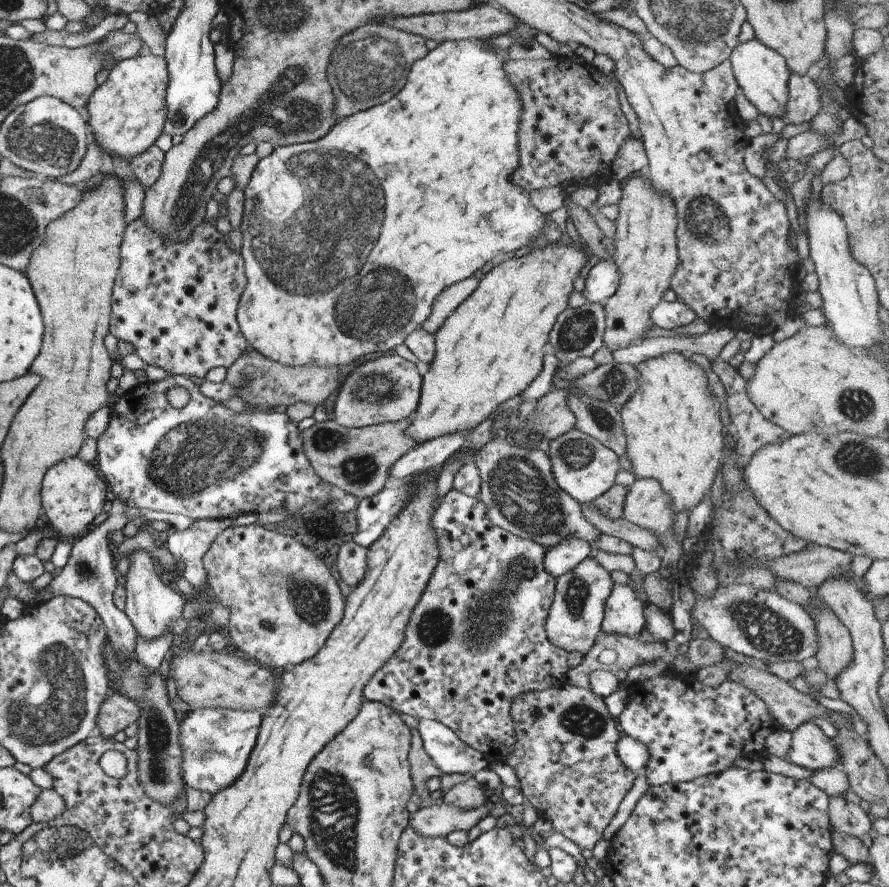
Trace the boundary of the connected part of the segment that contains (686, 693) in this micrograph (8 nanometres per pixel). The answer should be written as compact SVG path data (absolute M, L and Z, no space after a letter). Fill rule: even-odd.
M665 671L655 677L642 678L626 688L628 700L621 714L616 718L616 726L621 736L625 735L638 740L647 747L647 764L643 768L649 786L679 784L689 782L700 776L717 774L733 767L733 762L743 758L749 751L765 750L764 739L779 724L767 712L767 706L743 684L735 684L728 678L719 686L711 687L701 684L694 675L679 676Z

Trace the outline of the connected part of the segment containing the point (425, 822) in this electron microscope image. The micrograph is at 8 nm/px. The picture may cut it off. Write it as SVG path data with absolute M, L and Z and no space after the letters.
M431 803L410 814L408 826L421 836L445 837L453 831L467 832L488 814L485 803L479 804L479 808L467 809Z

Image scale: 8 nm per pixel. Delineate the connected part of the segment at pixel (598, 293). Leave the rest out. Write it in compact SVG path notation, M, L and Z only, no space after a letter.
M611 259L602 260L591 266L584 281L582 296L585 300L603 304L619 286L619 270Z

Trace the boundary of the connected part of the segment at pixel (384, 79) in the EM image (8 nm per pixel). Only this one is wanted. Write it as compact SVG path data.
M377 23L363 24L359 28L355 28L355 30L351 30L351 32L343 34L337 40L335 48L331 50L326 67L326 76L331 87L331 94L334 96L335 118L347 118L347 116L351 116L356 112L377 106L393 98L403 88L411 64L415 60L421 60L427 54L425 41L426 38L422 36L414 35L410 32L401 32Z

